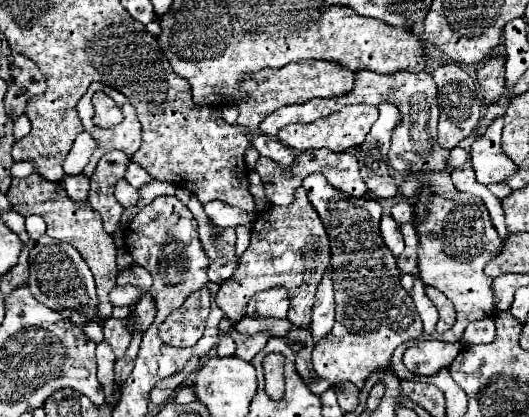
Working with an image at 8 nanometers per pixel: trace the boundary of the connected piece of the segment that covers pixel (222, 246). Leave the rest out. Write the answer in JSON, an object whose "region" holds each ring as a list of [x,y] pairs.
{"region":[[[178,188],[175,196],[187,206],[198,222],[200,240],[210,258],[208,278],[210,280],[230,278],[234,274],[232,270],[238,266],[238,258],[234,254],[234,242],[236,242],[234,228],[216,228],[214,232],[214,228],[210,226],[210,218],[205,214],[203,205],[196,196],[183,188]]]}

